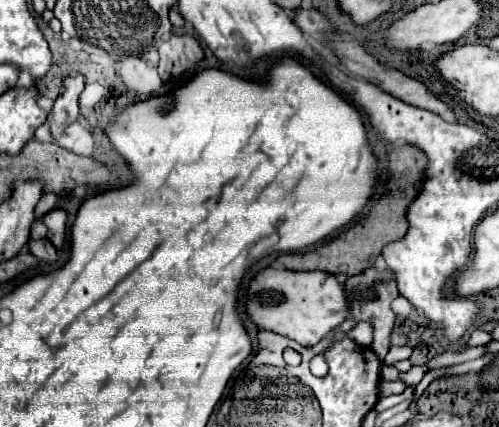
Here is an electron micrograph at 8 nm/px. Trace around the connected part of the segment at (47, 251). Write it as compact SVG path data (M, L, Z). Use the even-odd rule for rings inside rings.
M40 238L40 240L30 242L30 252L32 252L38 260L42 260L42 262L46 262L46 264L58 262L56 248L52 246L52 242L50 242L48 238Z

